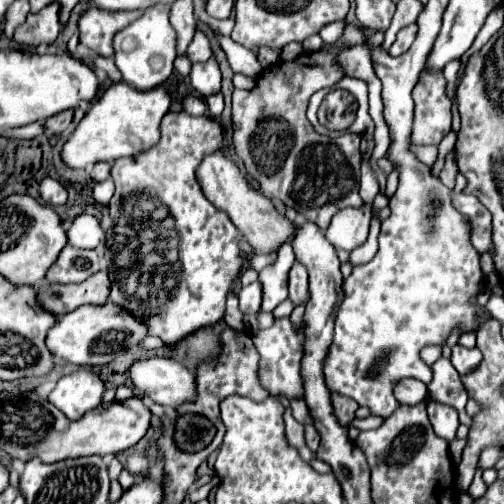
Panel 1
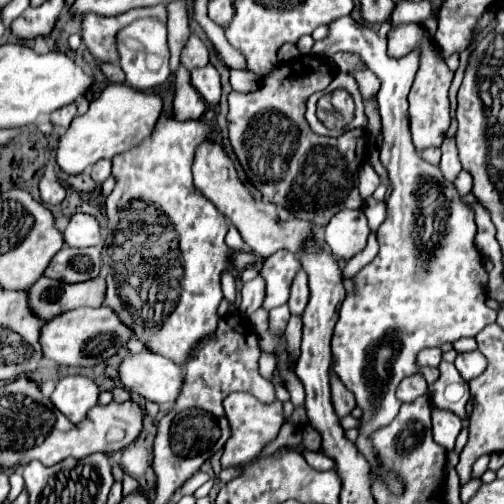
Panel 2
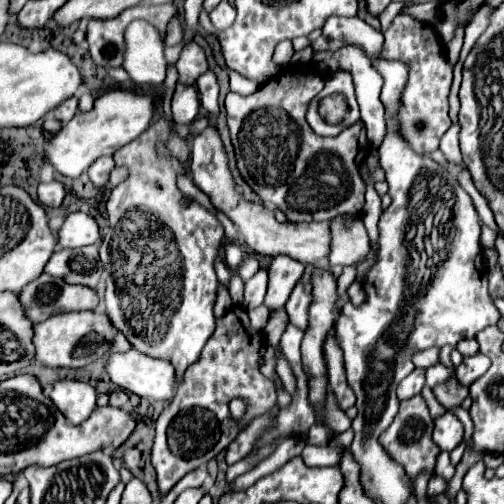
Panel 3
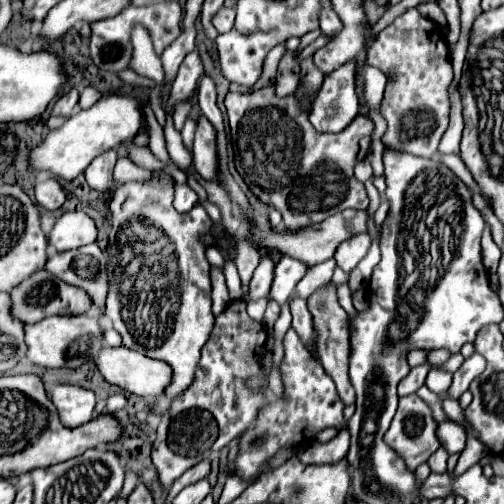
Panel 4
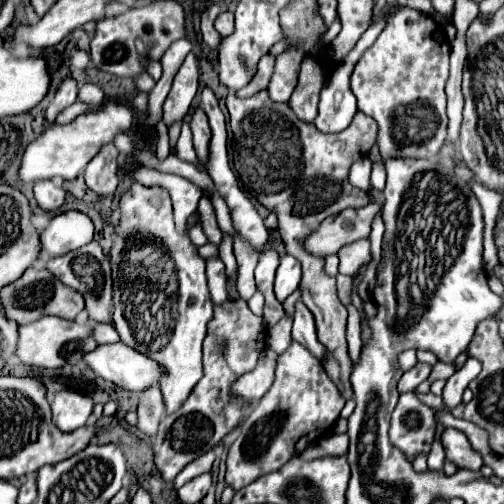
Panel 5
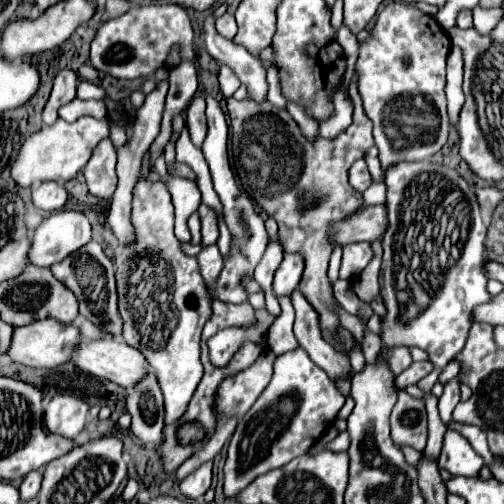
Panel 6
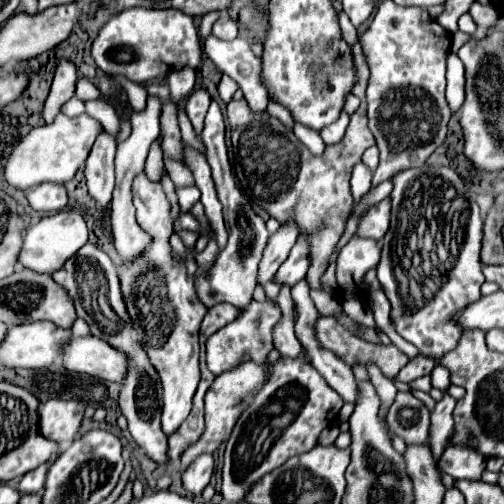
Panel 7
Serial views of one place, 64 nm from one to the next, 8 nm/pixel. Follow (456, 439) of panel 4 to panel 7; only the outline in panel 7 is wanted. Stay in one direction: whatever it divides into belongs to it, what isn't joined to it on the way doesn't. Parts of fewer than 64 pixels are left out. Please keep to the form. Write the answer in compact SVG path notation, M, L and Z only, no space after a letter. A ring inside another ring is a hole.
M450 440L442 456L438 458L438 468L440 472L446 472L456 480L480 480L480 474L486 468L486 458L468 446L454 446L454 442Z

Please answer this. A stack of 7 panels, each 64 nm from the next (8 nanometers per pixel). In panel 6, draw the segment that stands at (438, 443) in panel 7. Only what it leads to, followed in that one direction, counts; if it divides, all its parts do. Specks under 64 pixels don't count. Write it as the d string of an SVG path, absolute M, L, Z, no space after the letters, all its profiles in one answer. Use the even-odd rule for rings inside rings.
M456 376L450 382L446 382L444 386L444 394L438 400L438 410L440 410L440 418L444 424L450 424L452 420L452 410L456 408L456 404L460 402L460 386L462 380Z

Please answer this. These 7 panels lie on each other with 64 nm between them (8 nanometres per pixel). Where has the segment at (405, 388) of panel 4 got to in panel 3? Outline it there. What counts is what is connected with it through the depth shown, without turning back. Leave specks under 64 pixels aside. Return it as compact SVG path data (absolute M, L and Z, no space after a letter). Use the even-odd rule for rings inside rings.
M416 368L410 376L406 376L406 378L400 382L400 388L398 388L398 398L400 398L400 400L414 398L416 394L422 392L422 388L424 388L424 372L426 372L426 370Z

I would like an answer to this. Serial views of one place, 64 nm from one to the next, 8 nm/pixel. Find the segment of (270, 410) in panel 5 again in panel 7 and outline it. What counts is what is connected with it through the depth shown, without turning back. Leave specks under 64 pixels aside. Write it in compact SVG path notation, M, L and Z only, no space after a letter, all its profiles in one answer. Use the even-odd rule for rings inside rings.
M304 354L298 358L282 356L276 360L270 380L242 412L226 442L222 470L224 500L240 502L264 474L282 466L284 460L312 450L318 444L320 432L338 418L342 406L342 396L322 380L320 372L304 360Z

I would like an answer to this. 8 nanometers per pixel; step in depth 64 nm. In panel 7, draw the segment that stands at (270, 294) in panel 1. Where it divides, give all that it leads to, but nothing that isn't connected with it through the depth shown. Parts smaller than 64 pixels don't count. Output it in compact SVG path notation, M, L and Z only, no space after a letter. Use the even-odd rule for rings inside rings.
M304 238L296 242L296 246L290 250L284 264L278 268L274 282L278 286L294 286L304 278L304 272L308 270L308 244L304 244Z

